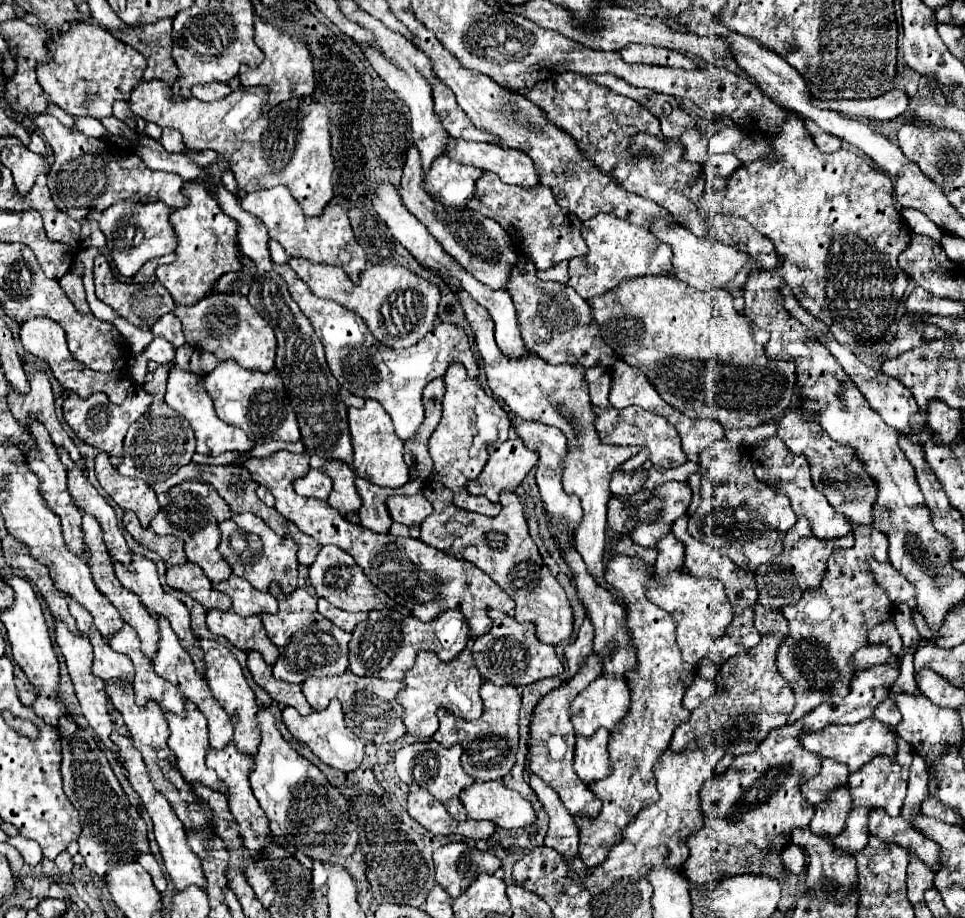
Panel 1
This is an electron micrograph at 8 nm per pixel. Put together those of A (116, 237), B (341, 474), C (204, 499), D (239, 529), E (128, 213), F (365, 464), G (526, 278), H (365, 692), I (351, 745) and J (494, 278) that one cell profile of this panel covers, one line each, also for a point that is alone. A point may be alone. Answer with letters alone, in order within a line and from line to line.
A E
B
C
D
F
G
H
I
J

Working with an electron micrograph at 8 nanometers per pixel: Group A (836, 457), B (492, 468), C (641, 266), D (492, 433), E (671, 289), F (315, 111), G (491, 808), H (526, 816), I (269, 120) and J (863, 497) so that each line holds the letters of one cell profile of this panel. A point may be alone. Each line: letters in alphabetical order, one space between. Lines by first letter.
A J
B
C
D
E
F I
G H

